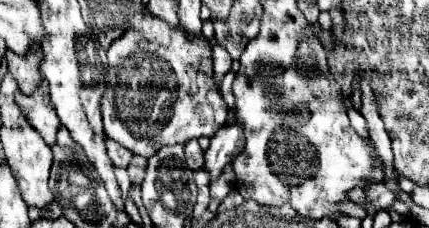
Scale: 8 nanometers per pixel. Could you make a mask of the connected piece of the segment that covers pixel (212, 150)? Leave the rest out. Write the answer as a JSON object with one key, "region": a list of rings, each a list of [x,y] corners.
{"region":[[[237,122],[217,130],[211,138],[211,146],[205,150],[203,170],[209,174],[209,178],[215,180],[221,174],[221,170],[227,164],[231,164],[235,156],[241,154],[243,146],[245,146],[245,138]]]}

